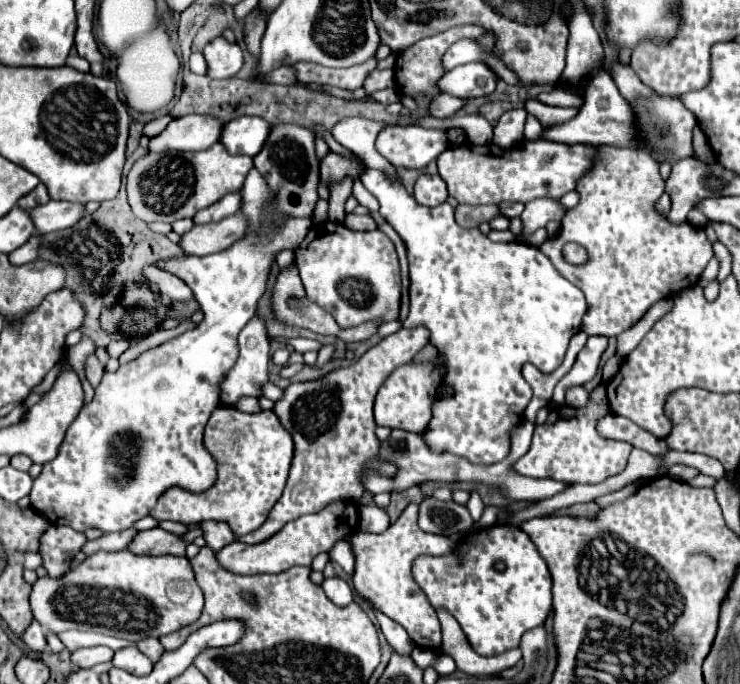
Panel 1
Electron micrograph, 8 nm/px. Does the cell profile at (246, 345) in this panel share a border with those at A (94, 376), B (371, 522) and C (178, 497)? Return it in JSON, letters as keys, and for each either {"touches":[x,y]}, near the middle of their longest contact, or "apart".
{"A":"apart","B":"apart","C":{"touches":[226,408]}}

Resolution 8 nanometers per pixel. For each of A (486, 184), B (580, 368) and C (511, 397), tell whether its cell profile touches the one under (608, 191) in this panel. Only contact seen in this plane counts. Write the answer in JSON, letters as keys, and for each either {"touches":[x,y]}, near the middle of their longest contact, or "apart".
{"A":{"touches":[588,169]},"B":{"touches":[598,335]},"C":{"touches":[570,282]}}

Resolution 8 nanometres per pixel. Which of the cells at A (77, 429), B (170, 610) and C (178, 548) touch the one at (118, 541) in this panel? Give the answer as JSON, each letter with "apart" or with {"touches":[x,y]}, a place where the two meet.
{"A":{"touches":[117,530]},"B":{"touches":[106,551]},"C":{"touches":[131,540]}}

